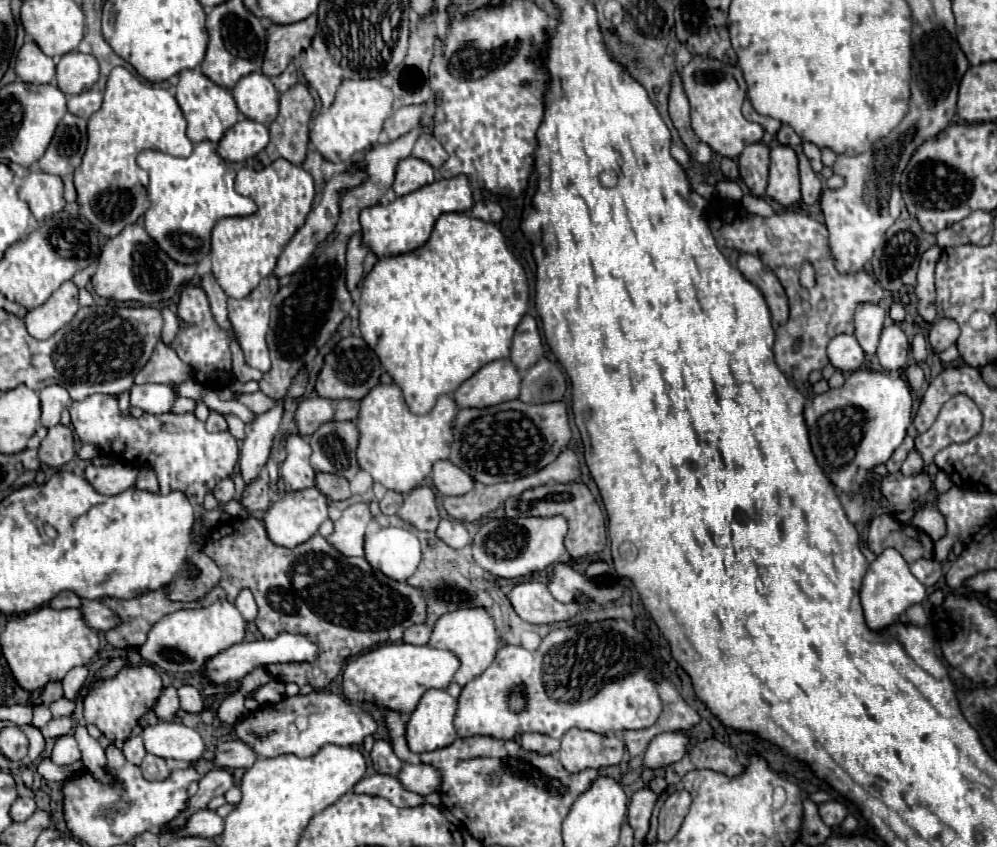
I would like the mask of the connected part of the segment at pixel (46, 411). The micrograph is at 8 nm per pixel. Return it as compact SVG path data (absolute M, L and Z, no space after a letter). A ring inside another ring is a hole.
M52 384L40 390L40 422L44 428L52 428L54 424L60 422L60 414L62 410L70 404L70 396L66 392L66 388Z

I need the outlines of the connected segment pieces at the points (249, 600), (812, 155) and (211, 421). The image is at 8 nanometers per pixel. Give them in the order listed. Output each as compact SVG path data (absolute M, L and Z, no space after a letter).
M250 590L240 592L240 598L236 600L236 608L240 610L240 614L246 622L254 622L256 614L258 614L258 608L256 608L256 602L254 602L254 596L250 594Z
M802 142L802 150L804 150L806 158L810 160L812 168L814 168L816 172L820 172L820 170L822 170L822 162L820 162L820 148L818 148L816 144L812 144L812 142Z
M210 412L208 420L206 420L206 430L208 430L208 432L228 430L228 424L226 424L226 420L224 420L222 414L218 414L218 412Z

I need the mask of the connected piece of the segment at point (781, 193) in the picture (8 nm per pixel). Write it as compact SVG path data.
M780 144L770 150L770 178L766 194L784 206L800 200L798 158L790 146Z

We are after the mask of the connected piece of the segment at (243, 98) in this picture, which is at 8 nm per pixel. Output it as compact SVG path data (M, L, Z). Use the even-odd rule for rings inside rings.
M252 72L238 80L232 90L238 112L260 124L270 124L278 116L280 94L272 80L262 72Z

